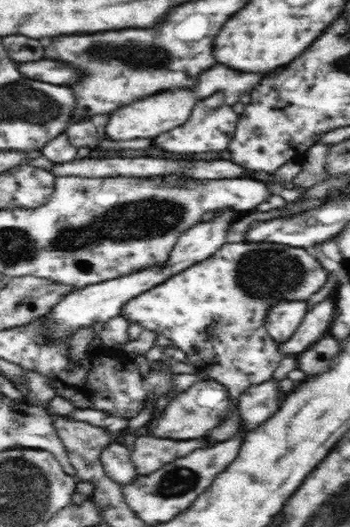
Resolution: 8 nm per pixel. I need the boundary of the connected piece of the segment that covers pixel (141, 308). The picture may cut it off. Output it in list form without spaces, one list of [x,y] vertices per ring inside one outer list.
[[[243,239],[242,242],[222,245],[207,259],[195,262],[164,283],[125,300],[118,317],[131,325],[139,325],[141,330],[167,337],[171,345],[185,355],[187,363],[198,367],[207,378],[227,387],[231,404],[238,409],[241,397],[246,395],[250,387],[269,381],[283,361],[276,346],[277,341],[265,332],[264,315],[268,307],[280,301],[307,299],[325,285],[326,279],[325,269],[305,249]]]

